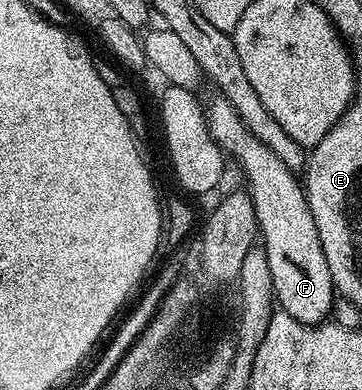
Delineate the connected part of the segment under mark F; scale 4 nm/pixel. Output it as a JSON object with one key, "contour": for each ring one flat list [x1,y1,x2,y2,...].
{"contour":[[214,96,210,106,208,102,204,111,206,123,210,126,210,132,218,147,241,165,245,178,244,184,253,200,256,212,260,242,266,248,268,268,272,268,274,297,281,313,300,320,306,326,317,326,327,321,334,308,336,291,332,276,328,272,328,260,324,260,324,252,320,244,320,236,316,232,316,224,312,220,312,212,308,208,305,189,300,185,299,179,298,182,294,179,297,178,295,173,287,169,284,162,276,156,276,152,271,152,264,144,260,144,260,140,256,140,256,136,252,136,252,132,248,132,248,128,240,120,236,108,232,108,232,104,228,104,226,98]]}

